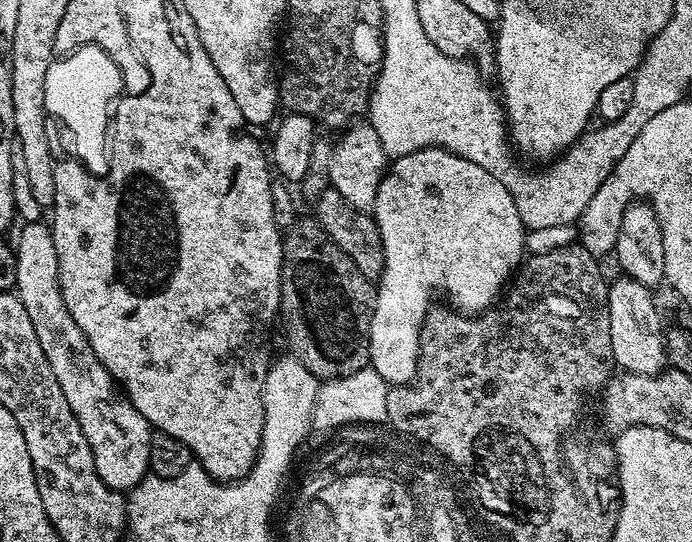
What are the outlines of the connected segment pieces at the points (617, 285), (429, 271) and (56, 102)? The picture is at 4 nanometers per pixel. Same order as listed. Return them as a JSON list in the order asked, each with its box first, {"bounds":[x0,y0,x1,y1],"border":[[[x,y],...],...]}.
[{"bounds":[608,276,666,376],"border":[[[617,276],[608,286],[610,342],[615,367],[625,368],[620,370],[634,376],[659,376],[666,368],[666,332],[663,327],[660,329],[660,312],[649,289],[629,276]]]},{"bounds":[370,148,526,386],"border":[[[423,148],[395,157],[378,186],[374,215],[382,234],[384,273],[378,281],[376,309],[370,326],[370,366],[389,386],[407,386],[417,377],[420,328],[433,303],[432,295],[444,292],[447,303],[457,312],[488,311],[497,303],[500,287],[513,279],[525,259],[526,229],[504,183],[482,170],[482,166],[442,148]]]},{"bounds":[46,46,123,178],"border":[[[83,46],[71,54],[55,59],[46,76],[46,108],[51,117],[62,120],[75,135],[74,146],[82,165],[98,178],[110,170],[107,152],[110,142],[112,105],[123,91],[120,70],[98,46]]]}]

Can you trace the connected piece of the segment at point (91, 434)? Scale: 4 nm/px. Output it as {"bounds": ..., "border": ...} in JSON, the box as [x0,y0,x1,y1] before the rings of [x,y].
{"bounds":[14,222,153,490],"border":[[[37,222],[34,224],[24,224],[21,227],[20,241],[14,244],[16,254],[16,265],[18,266],[18,274],[16,275],[15,291],[18,293],[20,301],[26,306],[26,314],[30,314],[30,322],[34,322],[34,334],[38,334],[38,342],[42,346],[42,350],[46,354],[46,358],[50,362],[50,370],[54,374],[54,378],[58,382],[58,386],[62,386],[62,394],[66,394],[66,402],[70,402],[70,410],[78,418],[78,426],[82,426],[82,434],[86,434],[86,442],[90,442],[92,453],[94,454],[94,466],[98,470],[98,474],[102,478],[102,482],[106,487],[113,490],[131,490],[149,475],[150,469],[148,459],[150,458],[150,442],[152,441],[153,429],[150,427],[146,418],[142,418],[142,414],[138,414],[136,409],[127,396],[123,395],[121,389],[114,383],[112,375],[108,373],[102,366],[102,362],[98,362],[98,358],[94,354],[94,350],[90,346],[90,342],[86,338],[86,334],[82,334],[82,330],[78,326],[78,322],[74,322],[74,318],[70,314],[70,310],[66,310],[66,302],[62,298],[62,290],[60,289],[60,271],[58,270],[58,254],[54,250],[54,238],[52,237],[51,227],[47,223]]]}

